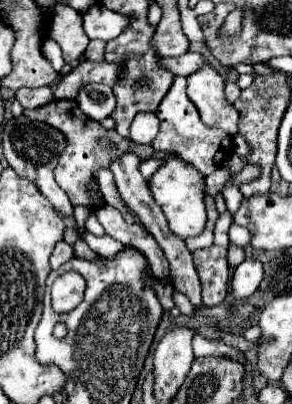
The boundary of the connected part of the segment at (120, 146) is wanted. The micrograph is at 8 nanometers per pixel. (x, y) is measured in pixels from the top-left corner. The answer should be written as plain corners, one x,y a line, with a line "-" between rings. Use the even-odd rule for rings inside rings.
54,99
50,101
48,105
42,105
38,109
28,109
24,111
26,117
34,119
34,121
44,121
56,129
60,129
66,139
68,139
68,145
64,149
64,153
60,155
60,161
58,161
58,167
54,169
54,175
56,175
56,183
66,191
68,199
72,205
102,205
104,203
104,197
98,195
98,197
90,197
90,183
96,181
98,177
98,171
100,169
110,169
110,163
118,157
122,157
124,153
136,153
140,157
140,161
148,161
152,159
152,155
156,153
152,145
136,145
134,141
130,139
124,139
120,137
116,131
108,131
104,129
100,123
88,119
80,109
78,109
78,103
76,101
70,101
70,99
-
100,137
108,137
112,143
114,143
114,149
104,149
104,147
98,147
96,139

